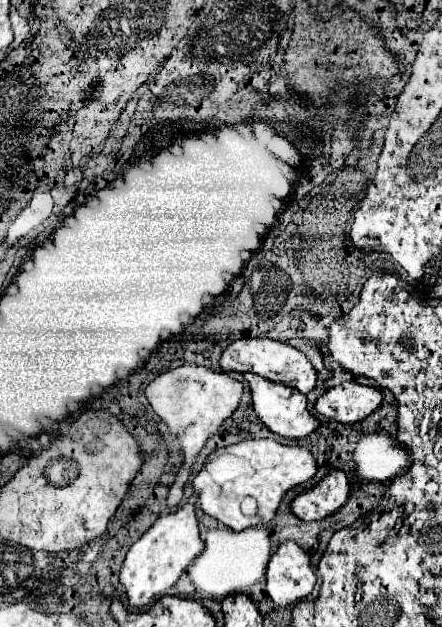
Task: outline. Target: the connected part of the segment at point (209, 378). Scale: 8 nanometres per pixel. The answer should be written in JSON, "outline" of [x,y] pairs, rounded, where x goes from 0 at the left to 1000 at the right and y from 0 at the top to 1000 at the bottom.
{"outline":[[[412,582],[394,592],[367,595],[330,617],[330,633],[348,659],[376,675],[385,694],[394,694],[412,710],[416,742],[398,758],[398,767],[380,780],[376,802],[380,809],[398,809],[412,796],[416,770],[425,767],[430,745],[439,738],[439,729],[462,713],[466,700],[498,687],[498,678],[511,665],[525,662],[525,656],[538,649],[548,633],[548,611],[525,604],[516,595],[493,595],[466,585],[448,582]]]}

